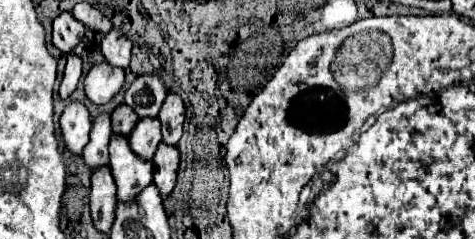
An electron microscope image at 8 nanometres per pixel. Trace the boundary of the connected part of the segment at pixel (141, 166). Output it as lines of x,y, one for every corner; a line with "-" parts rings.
113,134
109,142
109,166
117,184
117,196
119,200
131,200
131,196
137,196
139,190
143,190
153,180
153,162
143,160
137,156
127,136

